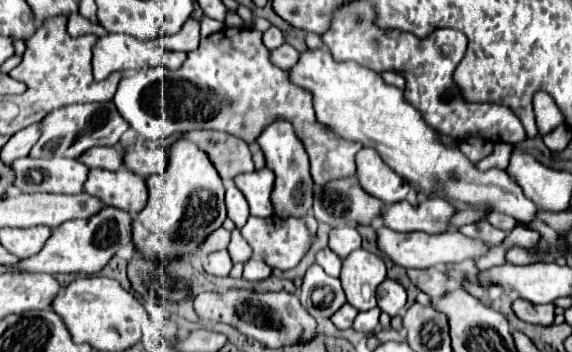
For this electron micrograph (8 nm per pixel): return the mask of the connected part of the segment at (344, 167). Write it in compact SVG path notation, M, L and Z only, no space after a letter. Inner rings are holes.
M224 27L202 39L200 47L188 53L180 69L166 71L162 77L158 69L150 67L128 73L118 83L112 101L138 137L152 141L170 139L174 133L192 129L218 129L250 145L266 125L282 117L294 125L296 135L304 143L314 171L310 175L318 185L356 173L356 153L362 149L362 145L340 139L316 121L312 93L300 85L292 85L290 73L270 61L270 51L262 43L262 33L256 29Z

